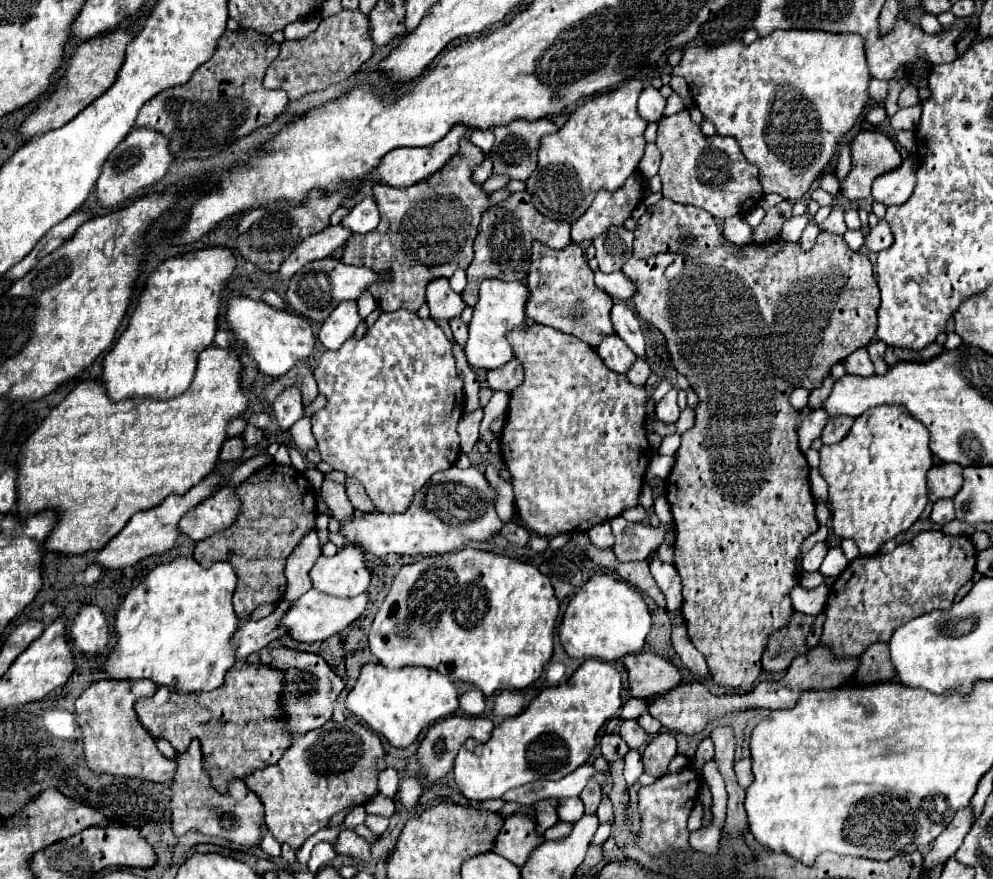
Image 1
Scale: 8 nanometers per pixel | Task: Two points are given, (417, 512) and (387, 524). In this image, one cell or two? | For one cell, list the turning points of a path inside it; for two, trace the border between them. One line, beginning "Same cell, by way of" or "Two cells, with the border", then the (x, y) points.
Same cell, by way of (410, 527)

